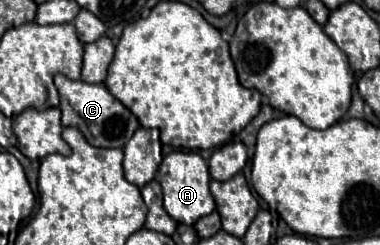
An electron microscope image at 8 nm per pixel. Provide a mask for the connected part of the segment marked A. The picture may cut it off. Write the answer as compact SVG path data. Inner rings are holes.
M173 151L163 157L159 171L155 175L155 181L159 181L163 189L163 201L165 201L165 211L173 215L177 223L183 225L195 225L197 219L211 215L215 211L215 201L209 193L209 169L201 155L189 153L189 151Z

